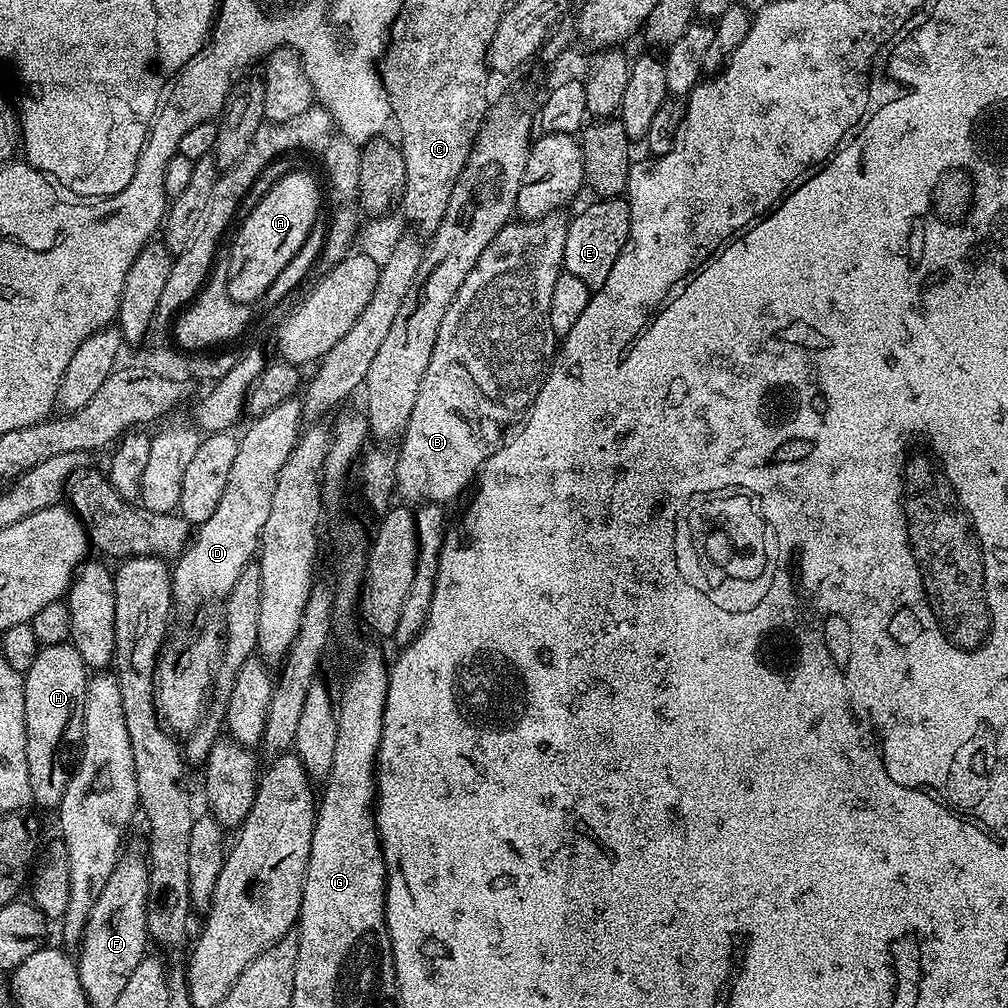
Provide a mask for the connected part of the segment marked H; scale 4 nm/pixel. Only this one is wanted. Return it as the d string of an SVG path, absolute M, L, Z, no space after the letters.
M71 642L58 646L43 646L34 666L23 673L24 697L26 698L26 766L30 774L32 804L40 808L59 809L66 794L68 778L73 771L80 751L80 741L84 739L84 703L88 693L90 670L82 662L82 654Z

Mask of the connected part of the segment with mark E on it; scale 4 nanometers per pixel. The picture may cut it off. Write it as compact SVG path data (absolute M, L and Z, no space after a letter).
M596 198L591 202L593 204L586 205L576 217L568 220L563 271L574 274L574 278L595 290L606 282L614 258L618 258L630 234L630 206L624 198Z

